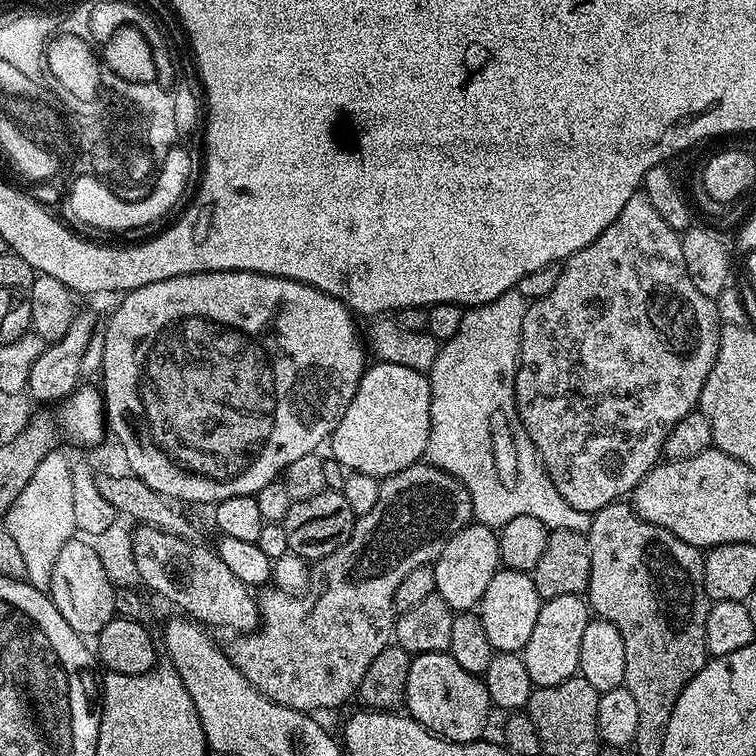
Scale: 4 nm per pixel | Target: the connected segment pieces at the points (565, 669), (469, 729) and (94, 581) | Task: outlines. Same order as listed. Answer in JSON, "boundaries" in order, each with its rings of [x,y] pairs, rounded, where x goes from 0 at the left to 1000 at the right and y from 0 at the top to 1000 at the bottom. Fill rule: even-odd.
{"boundaries":[[[[743,786],[743,791],[728,791],[716,798],[712,823],[706,823],[701,849],[696,849],[690,864],[696,888],[700,889],[708,909],[733,907],[766,890],[770,839],[775,835],[779,819],[780,806],[772,788]]],[[[570,862],[546,868],[542,892],[537,892],[533,935],[538,946],[585,979],[602,984],[626,984],[640,974],[646,946],[653,933],[635,894],[622,892],[601,876],[594,862]]],[[[97,712],[82,722],[77,739],[71,742],[71,759],[66,759],[66,775],[61,782],[77,812],[93,823],[104,841],[131,841],[132,835],[153,815],[153,778],[140,762],[134,739],[115,713]]]]}

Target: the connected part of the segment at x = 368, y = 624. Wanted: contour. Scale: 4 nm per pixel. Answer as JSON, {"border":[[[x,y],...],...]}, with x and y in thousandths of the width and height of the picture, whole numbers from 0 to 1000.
{"border":[[[569,612],[544,614],[537,622],[504,634],[495,675],[471,685],[463,712],[442,733],[411,747],[411,771],[405,786],[381,788],[364,775],[351,776],[343,784],[345,827],[337,836],[316,843],[312,858],[304,862],[307,877],[347,919],[380,937],[418,944],[422,937],[452,935],[475,917],[489,876],[505,865],[511,853],[520,851],[526,813],[521,780],[526,780],[532,765],[542,754],[553,754],[553,749],[570,747],[590,717],[624,687],[624,665],[616,643]]]}

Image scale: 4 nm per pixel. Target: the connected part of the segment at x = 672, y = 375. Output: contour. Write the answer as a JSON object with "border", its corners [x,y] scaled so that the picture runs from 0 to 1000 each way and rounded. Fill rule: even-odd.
{"border":[[[849,251],[840,254],[833,267],[823,272],[823,283],[817,283],[817,288],[812,288],[812,294],[807,294],[807,299],[802,299],[802,304],[796,304],[796,310],[791,310],[780,325],[765,331],[753,344],[745,345],[733,384],[728,384],[722,394],[702,398],[696,421],[690,421],[688,480],[683,484],[683,541],[738,653],[743,653],[743,659],[749,659],[759,675],[786,680],[794,672],[816,665],[840,651],[857,623],[874,612],[878,586],[886,569],[892,569],[892,563],[897,563],[897,558],[902,558],[902,553],[907,553],[907,548],[913,548],[925,536],[929,511],[934,511],[934,500],[950,468],[955,427],[947,417],[943,393],[929,389],[929,384],[913,373],[907,341],[902,341],[899,315],[901,308],[876,294],[876,287],[870,284],[870,278],[865,278],[854,255]]]}

